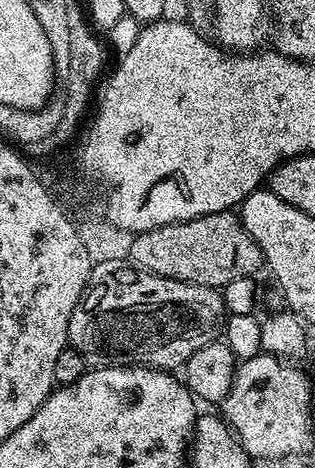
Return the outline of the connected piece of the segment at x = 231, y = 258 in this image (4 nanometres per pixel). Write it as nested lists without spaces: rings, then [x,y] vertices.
[[[233,211],[202,215],[183,223],[168,223],[155,230],[138,232],[130,247],[130,260],[142,271],[153,272],[154,275],[166,279],[181,280],[203,287],[222,289],[227,284],[241,278],[254,278],[256,272],[264,268],[263,251],[242,225],[242,220]]]

